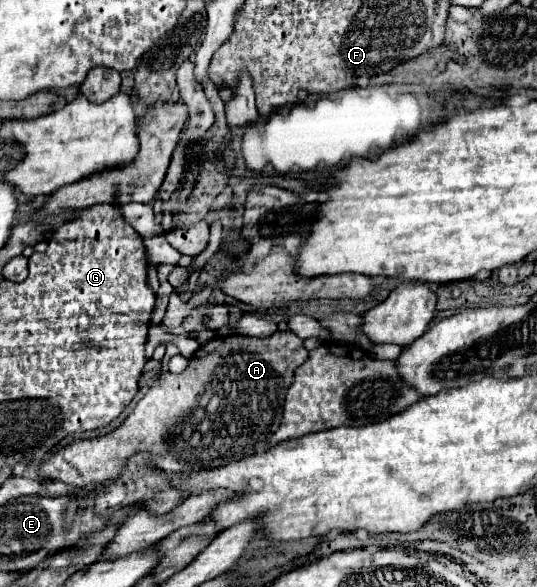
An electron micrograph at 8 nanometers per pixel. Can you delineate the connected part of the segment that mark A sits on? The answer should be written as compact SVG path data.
M276 332L270 338L216 336L198 348L182 374L160 374L160 378L136 404L136 408L122 422L122 426L118 426L108 436L74 440L72 444L60 448L46 462L42 462L38 474L44 480L60 480L72 488L84 488L90 484L104 484L116 480L124 470L126 458L136 452L148 452L148 464L168 474L214 470L216 466L224 466L228 462L252 456L264 450L274 432L278 430L282 420L284 394L292 382L294 370L306 358L308 350L294 332Z

